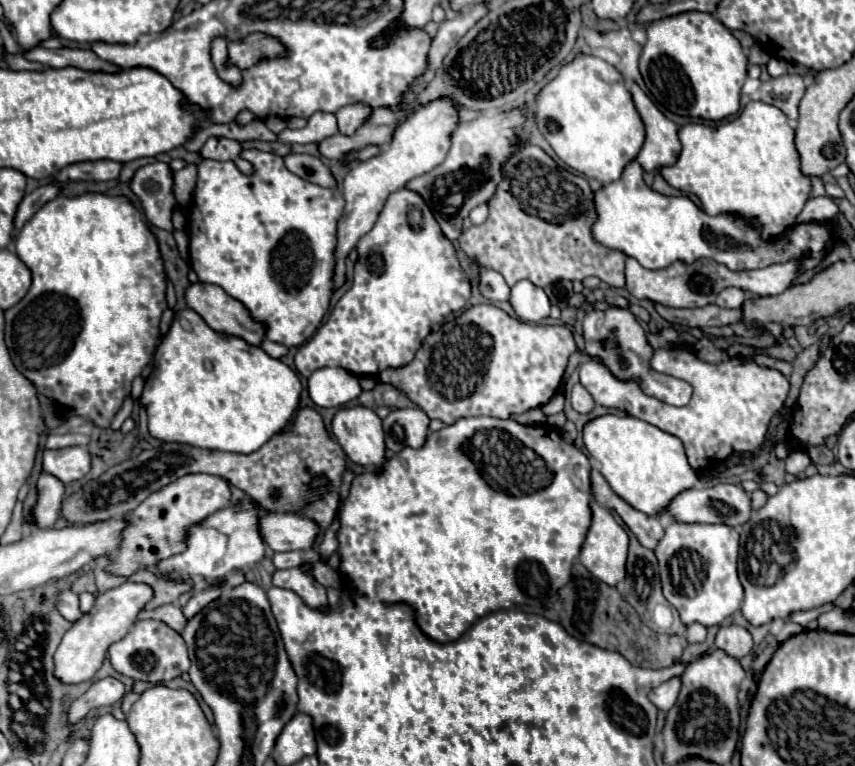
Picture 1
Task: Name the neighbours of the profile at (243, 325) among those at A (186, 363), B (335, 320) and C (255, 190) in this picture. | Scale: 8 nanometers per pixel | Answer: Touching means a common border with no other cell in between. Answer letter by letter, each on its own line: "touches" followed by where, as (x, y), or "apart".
A: touches (220, 331)
B: apart
C: touches (241, 303)

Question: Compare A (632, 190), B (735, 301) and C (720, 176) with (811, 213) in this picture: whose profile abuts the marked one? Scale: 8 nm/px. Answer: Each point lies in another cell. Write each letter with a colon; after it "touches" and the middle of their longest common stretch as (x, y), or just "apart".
A: touches (813, 221)
B: apart
C: touches (801, 210)

